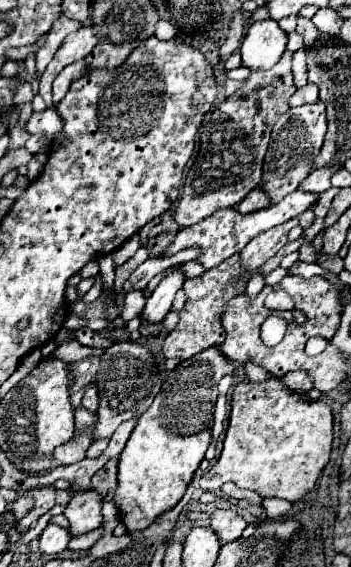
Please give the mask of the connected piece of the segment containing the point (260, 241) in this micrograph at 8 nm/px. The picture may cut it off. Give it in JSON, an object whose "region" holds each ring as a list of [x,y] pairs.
{"region":[[[299,219],[295,221],[287,221],[275,229],[263,231],[259,235],[255,235],[239,253],[241,255],[241,265],[245,269],[245,273],[253,273],[257,271],[267,259],[271,259],[285,243],[287,243],[287,233],[299,225]]]}

